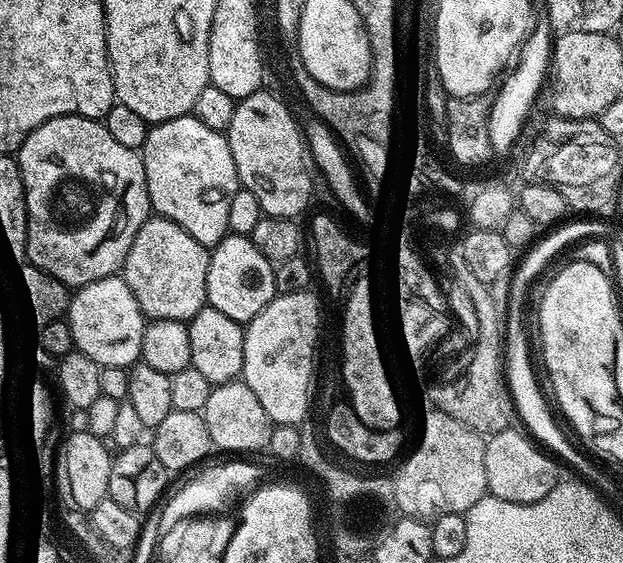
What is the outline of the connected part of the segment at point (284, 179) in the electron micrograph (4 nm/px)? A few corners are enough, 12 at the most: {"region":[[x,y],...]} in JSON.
{"region":[[269,92],[237,103],[226,130],[240,186],[261,213],[312,200],[305,133]]}

